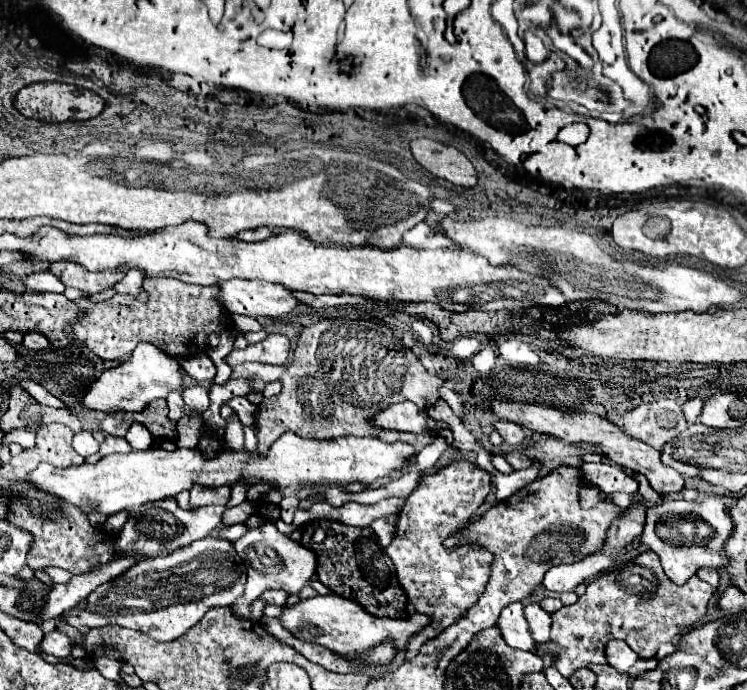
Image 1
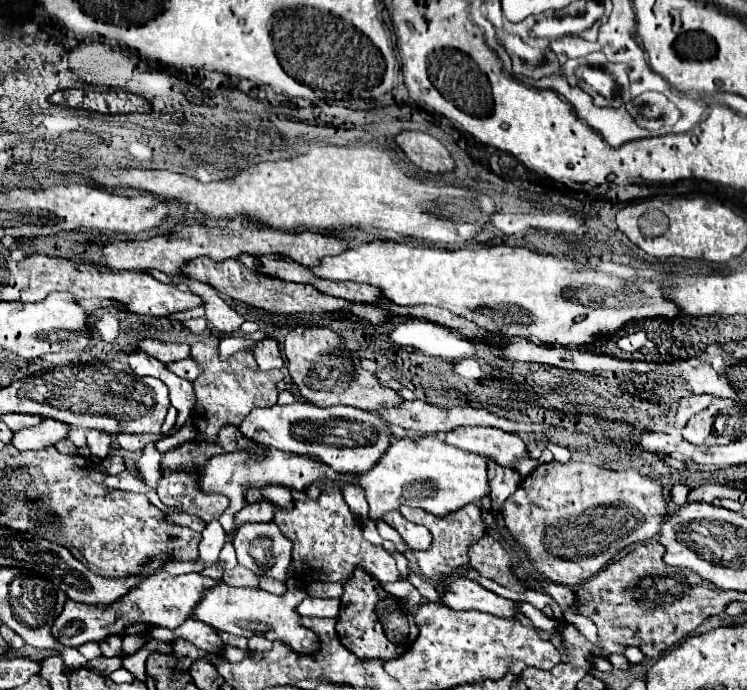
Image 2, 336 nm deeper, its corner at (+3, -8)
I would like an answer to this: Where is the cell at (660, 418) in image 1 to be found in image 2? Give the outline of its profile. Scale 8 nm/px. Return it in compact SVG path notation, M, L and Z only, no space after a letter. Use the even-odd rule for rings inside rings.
M710 394L682 398L679 401L678 410L675 416L675 427L677 429L683 429L693 415L708 407L713 400L714 397Z

